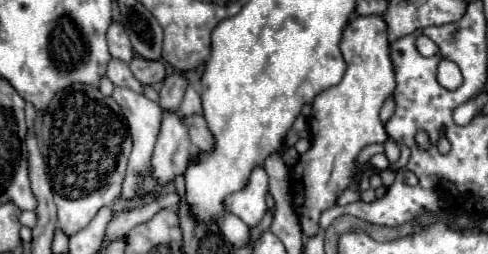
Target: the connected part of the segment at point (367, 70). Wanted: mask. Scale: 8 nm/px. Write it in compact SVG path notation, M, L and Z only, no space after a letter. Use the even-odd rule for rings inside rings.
M357 16L349 20L343 38L341 54L347 64L343 80L315 96L309 118L311 148L301 154L291 170L289 190L293 208L299 216L301 230L309 238L319 230L319 216L323 210L335 206L337 198L357 180L357 156L367 144L385 142L389 136L379 118L385 98L395 90L395 74L389 58L387 28L381 16Z

